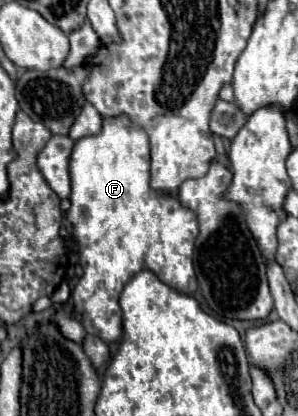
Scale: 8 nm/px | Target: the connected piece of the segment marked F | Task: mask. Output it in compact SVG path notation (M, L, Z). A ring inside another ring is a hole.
M117 117L117 119L103 119L103 131L99 135L93 135L93 137L85 137L85 139L79 139L73 147L73 155L71 155L71 209L67 211L67 219L73 223L75 231L73 231L73 237L77 241L77 247L79 247L79 263L83 267L83 277L79 279L79 283L75 285L71 297L73 297L73 305L75 305L75 311L81 315L81 323L85 327L85 331L89 335L97 335L101 337L105 343L115 343L121 339L123 335L123 313L121 313L121 307L119 307L119 295L123 291L123 287L133 279L135 273L143 271L143 269L149 269L151 273L155 273L167 287L179 291L179 293L185 293L185 295L193 295L197 291L197 279L195 279L195 270L193 265L193 243L199 235L199 227L197 227L197 219L195 219L195 213L185 209L175 197L171 195L159 195L157 191L153 191L149 187L149 139L145 135L143 129L131 125L131 121L127 117Z

